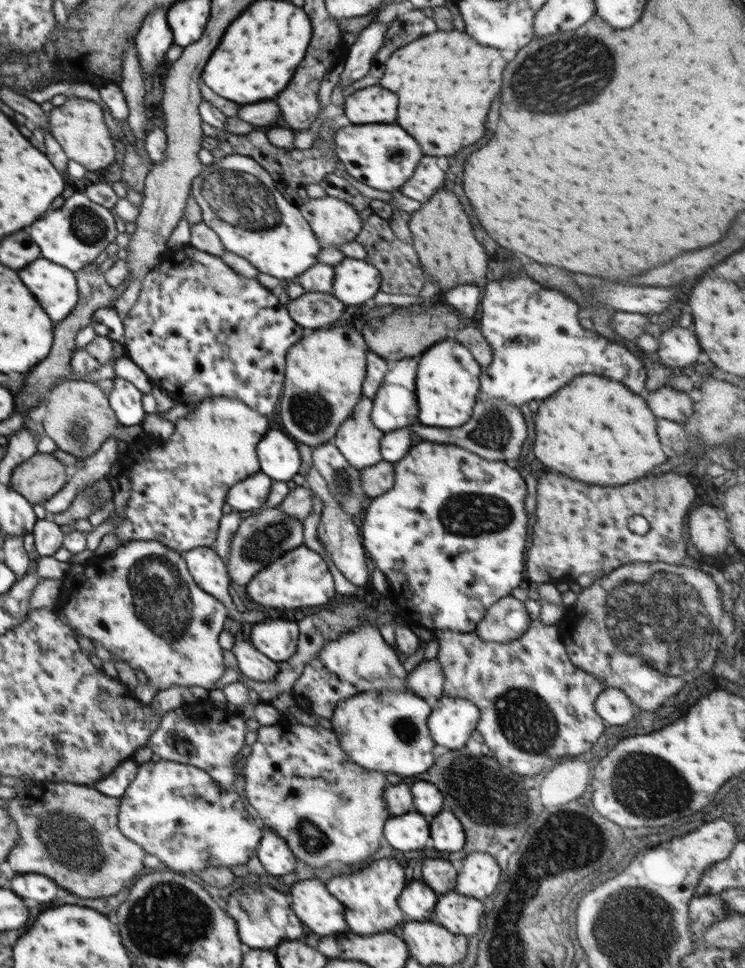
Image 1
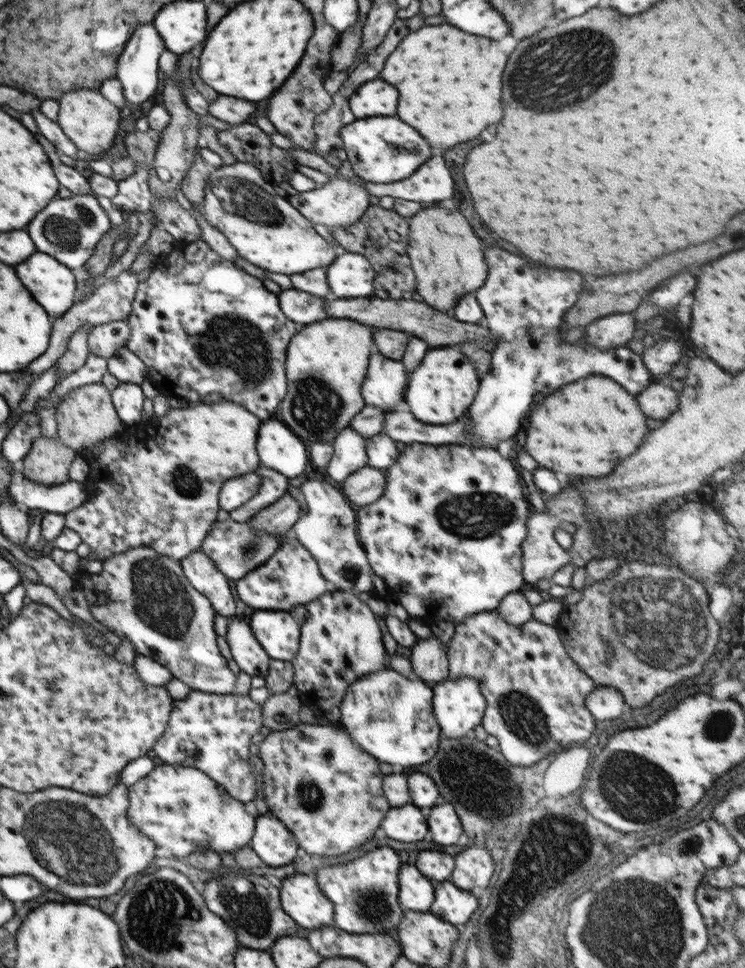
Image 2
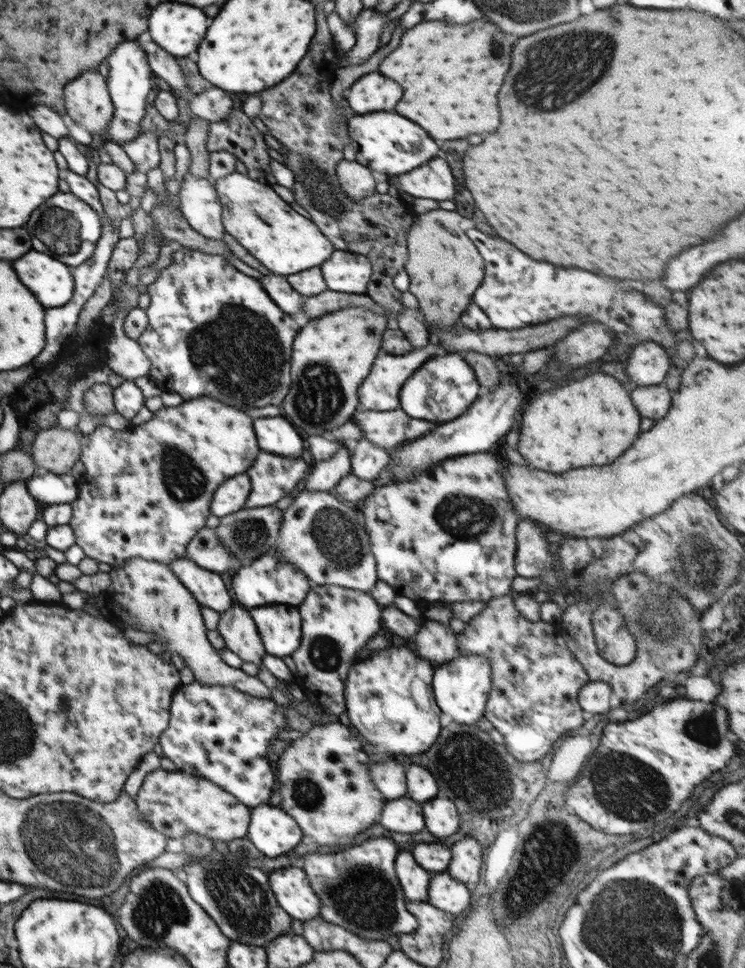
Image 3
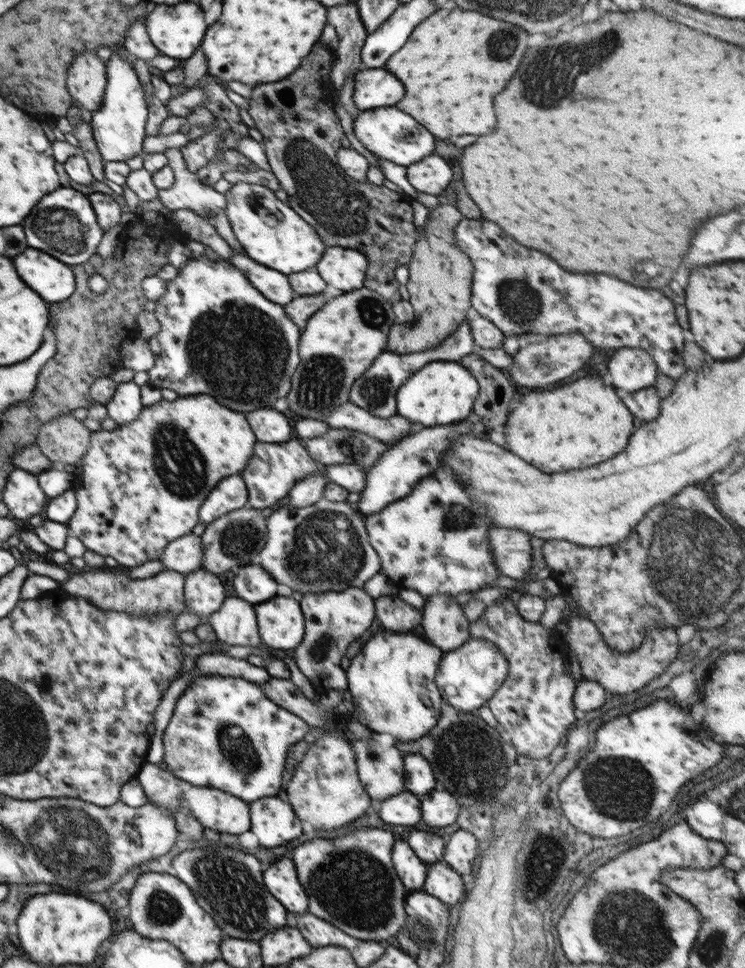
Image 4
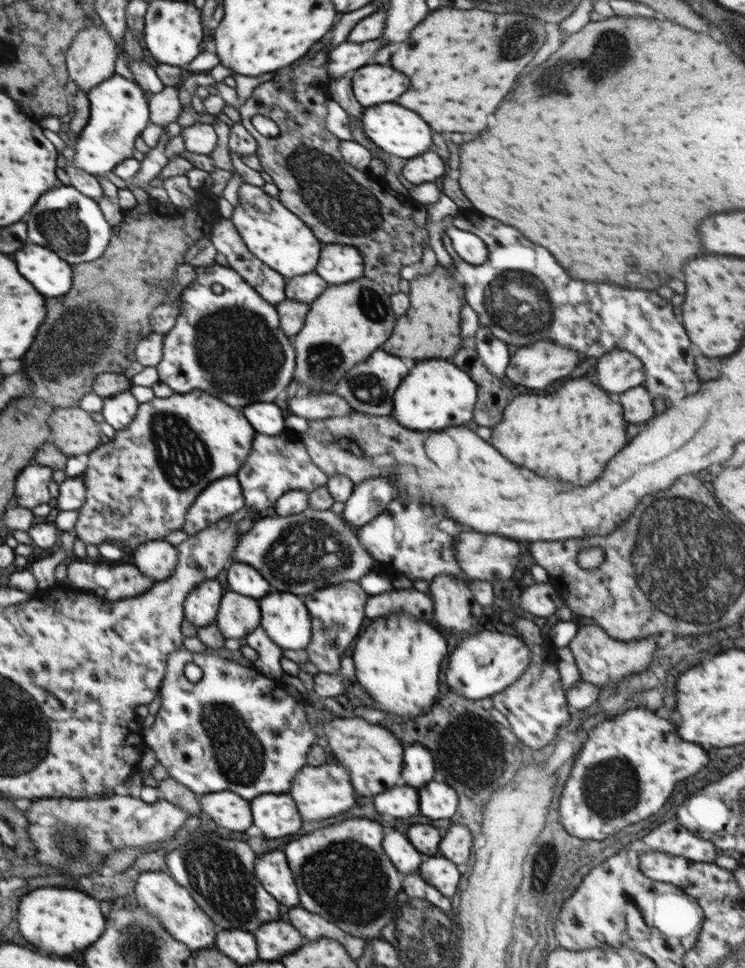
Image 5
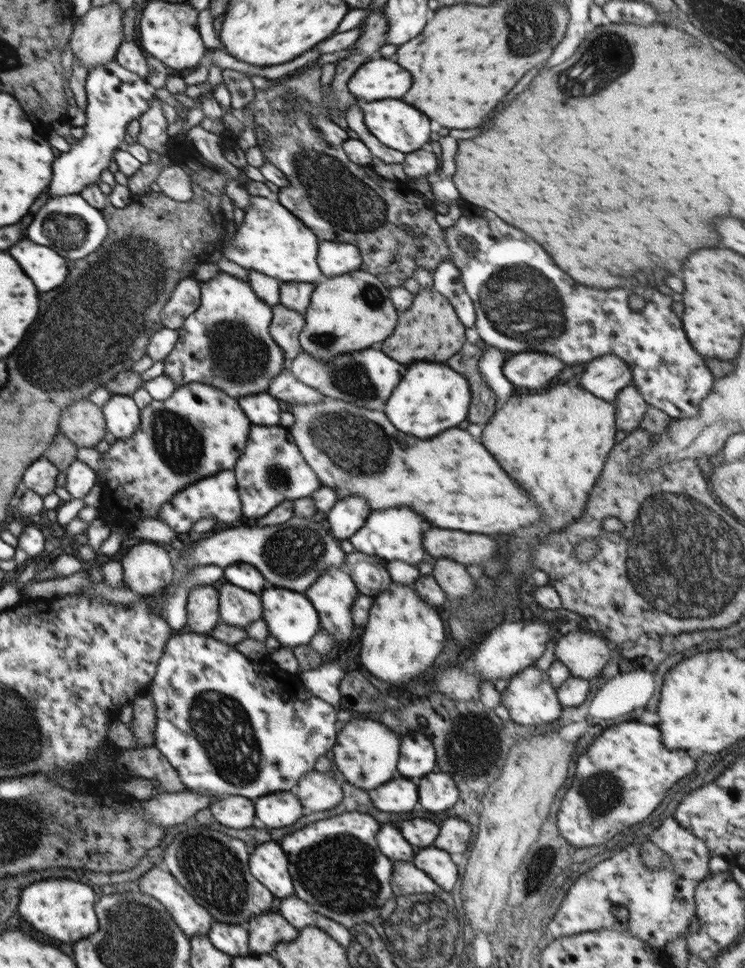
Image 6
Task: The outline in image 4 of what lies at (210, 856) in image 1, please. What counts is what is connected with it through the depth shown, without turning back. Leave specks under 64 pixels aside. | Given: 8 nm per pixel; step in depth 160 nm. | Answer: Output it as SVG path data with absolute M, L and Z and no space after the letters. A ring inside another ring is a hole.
M148 762L140 766L136 778L144 789L149 802L154 805L157 804L157 806L161 806L174 814L179 808L187 808L192 816L201 821L203 828L210 828L210 830L225 832L226 834L242 834L242 832L251 829L249 803L244 802L237 796L232 796L217 788L193 785L174 776L170 771L163 770Z

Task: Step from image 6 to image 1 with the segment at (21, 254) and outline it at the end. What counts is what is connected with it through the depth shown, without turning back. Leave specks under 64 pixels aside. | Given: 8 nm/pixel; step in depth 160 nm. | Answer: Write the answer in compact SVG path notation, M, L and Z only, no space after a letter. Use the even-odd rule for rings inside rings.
M38 258L18 274L56 324L74 310L79 290L75 273L68 268Z

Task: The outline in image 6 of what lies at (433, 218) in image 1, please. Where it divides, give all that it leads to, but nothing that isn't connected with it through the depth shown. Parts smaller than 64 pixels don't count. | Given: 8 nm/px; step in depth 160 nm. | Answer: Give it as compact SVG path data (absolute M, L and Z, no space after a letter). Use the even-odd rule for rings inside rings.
M433 286L431 289L421 288L414 295L410 308L400 314L396 330L382 344L382 352L392 356L394 360L398 360L400 364L408 364L412 360L444 362L444 360L448 360L450 356L456 354L466 341L465 326L460 322L452 303L449 298L446 298L446 295L440 294Z

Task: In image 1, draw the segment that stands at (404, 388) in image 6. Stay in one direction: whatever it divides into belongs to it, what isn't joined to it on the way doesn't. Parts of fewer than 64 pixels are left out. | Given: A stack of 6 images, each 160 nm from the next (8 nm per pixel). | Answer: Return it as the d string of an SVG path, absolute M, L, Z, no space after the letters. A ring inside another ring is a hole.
M446 339L433 344L419 357L416 374L416 398L418 398L418 414L424 426L440 426L440 428L456 428L470 420L476 396L480 390L480 370L483 368L476 362L474 355L456 339Z

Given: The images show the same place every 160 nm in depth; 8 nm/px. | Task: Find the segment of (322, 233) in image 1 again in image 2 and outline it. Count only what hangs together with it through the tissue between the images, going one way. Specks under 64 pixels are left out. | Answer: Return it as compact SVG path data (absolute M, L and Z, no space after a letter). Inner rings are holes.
M345 172L329 178L330 181L318 189L289 196L289 203L296 210L301 211L302 216L313 224L324 224L329 229L346 228L360 220L361 216L369 208L370 194L365 189L367 180L360 179L356 174L350 176L349 173Z

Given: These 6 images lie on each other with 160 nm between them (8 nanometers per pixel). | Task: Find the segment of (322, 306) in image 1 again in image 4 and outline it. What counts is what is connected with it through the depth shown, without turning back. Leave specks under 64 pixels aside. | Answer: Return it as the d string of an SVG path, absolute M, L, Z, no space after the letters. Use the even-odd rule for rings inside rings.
M232 249L230 262L239 268L248 277L248 280L272 302L284 307L296 296L287 275L259 265L245 253L236 253Z

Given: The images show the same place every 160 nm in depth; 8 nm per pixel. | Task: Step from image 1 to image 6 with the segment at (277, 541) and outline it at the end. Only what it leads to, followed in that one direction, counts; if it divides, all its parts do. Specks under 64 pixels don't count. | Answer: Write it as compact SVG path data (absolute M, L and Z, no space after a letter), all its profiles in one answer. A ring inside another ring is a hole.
M155 542L134 545L118 562L123 568L124 587L134 594L153 595L173 582L168 552Z

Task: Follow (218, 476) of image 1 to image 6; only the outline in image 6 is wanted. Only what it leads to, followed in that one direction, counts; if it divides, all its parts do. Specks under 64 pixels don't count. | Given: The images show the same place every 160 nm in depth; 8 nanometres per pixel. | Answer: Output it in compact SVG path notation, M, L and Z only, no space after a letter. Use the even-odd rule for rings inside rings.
M192 382L174 390L166 400L153 400L140 413L140 426L127 439L116 439L100 459L98 484L102 487L105 512L114 512L113 520L132 524L140 518L158 518L159 508L171 502L173 496L185 486L194 484L220 470L234 470L248 442L250 420L240 410L238 402L226 396L222 390ZM127 510L132 510L131 517Z

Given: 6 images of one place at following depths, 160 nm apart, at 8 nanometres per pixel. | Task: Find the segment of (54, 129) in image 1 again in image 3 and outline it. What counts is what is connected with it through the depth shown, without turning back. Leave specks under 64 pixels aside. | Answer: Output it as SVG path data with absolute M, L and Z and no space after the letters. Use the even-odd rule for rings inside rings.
M85 70L63 88L66 120L74 121L90 135L100 135L114 117L107 80L99 71Z

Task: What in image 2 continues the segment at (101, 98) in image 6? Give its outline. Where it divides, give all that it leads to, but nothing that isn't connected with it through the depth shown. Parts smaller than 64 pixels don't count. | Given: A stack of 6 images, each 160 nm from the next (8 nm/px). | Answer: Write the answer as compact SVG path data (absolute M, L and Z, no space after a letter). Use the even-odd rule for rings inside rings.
M142 23L125 44L125 49L121 51L121 56L117 62L117 79L122 83L123 93L128 106L136 106L147 102L154 94L158 84L160 84L159 58L166 50L166 45L152 23Z

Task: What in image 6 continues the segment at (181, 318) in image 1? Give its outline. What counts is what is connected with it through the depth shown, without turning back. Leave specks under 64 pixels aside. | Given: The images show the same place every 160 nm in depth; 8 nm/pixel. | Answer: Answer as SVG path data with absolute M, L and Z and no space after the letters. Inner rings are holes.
M220 271L217 276L207 281L200 283L201 299L199 307L190 316L185 318L184 324L177 330L177 341L174 348L170 351L170 354L163 360L164 372L166 376L169 376L177 387L192 383L202 382L202 384L208 384L208 386L216 386L220 390L224 390L228 396L232 398L240 398L240 396L248 396L248 394L256 394L256 392L264 392L268 390L270 382L277 378L278 374L283 371L283 368L287 366L285 360L284 351L280 348L279 344L272 338L269 331L271 320L273 319L273 310L271 306L268 306L256 293L252 290L249 281L240 280L231 274Z

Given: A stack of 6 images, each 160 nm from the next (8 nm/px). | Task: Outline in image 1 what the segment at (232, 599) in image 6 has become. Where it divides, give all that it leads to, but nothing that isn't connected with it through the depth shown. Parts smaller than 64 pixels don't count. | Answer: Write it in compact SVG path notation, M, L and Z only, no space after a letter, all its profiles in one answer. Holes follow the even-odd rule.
M248 641L236 642L232 652L236 658L240 672L252 680L272 683L275 682L279 666L264 654L256 651Z

